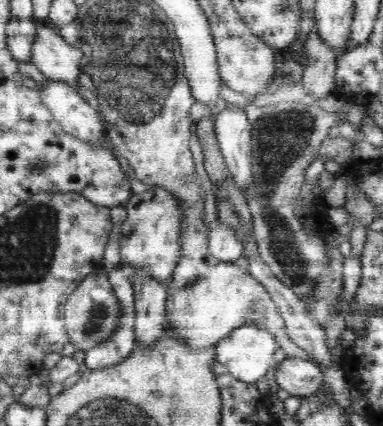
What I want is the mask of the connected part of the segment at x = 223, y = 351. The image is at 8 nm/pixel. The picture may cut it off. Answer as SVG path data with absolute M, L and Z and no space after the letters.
M245 325L232 330L225 338L215 344L217 361L225 365L231 375L246 383L255 383L267 374L274 362L273 357L278 349L275 335L255 325Z

